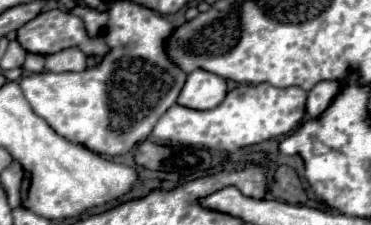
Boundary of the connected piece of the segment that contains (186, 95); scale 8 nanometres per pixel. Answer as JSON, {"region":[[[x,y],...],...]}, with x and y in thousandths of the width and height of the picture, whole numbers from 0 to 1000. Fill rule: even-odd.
{"region":[[[534,302],[507,329],[507,356],[480,427],[480,462],[518,489],[571,489],[604,444],[609,409],[615,391],[604,347]]]}

